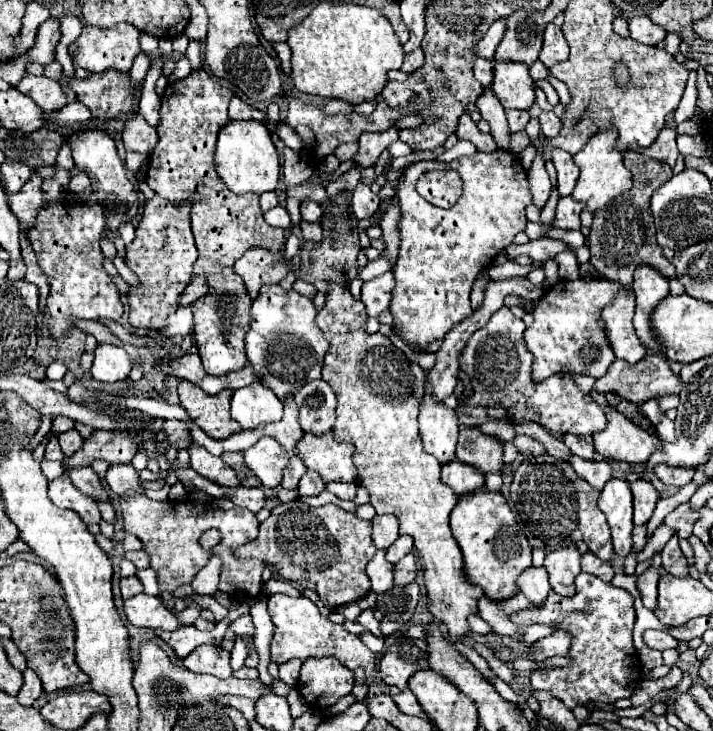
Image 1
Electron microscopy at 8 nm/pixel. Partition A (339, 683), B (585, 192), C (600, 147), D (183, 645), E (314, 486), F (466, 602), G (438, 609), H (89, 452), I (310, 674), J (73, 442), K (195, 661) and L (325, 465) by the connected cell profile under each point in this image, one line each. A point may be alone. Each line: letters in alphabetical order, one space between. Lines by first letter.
A I
B C
D
E
F G
H
J
K
L

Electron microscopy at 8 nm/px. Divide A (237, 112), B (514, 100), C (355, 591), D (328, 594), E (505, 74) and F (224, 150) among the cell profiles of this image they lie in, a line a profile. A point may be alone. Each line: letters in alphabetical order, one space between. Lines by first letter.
A
B E
C D
F

